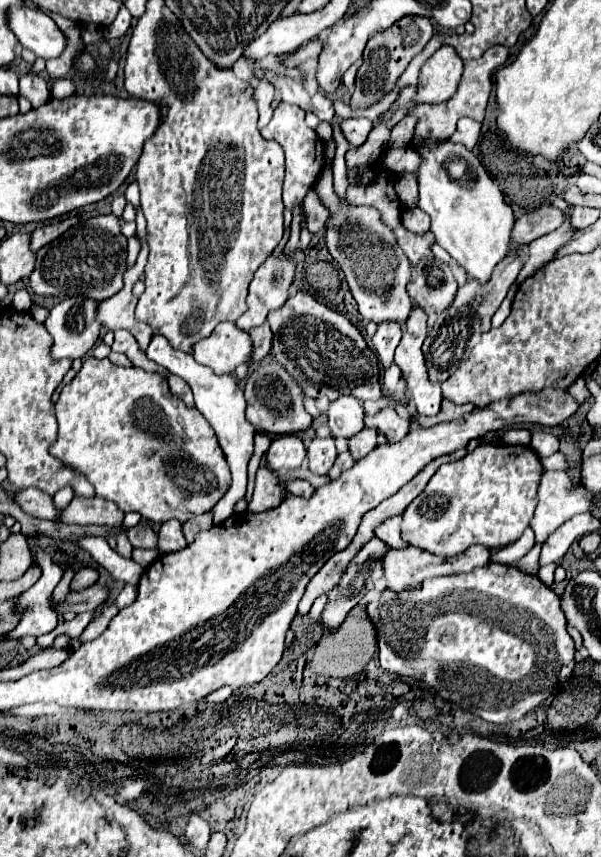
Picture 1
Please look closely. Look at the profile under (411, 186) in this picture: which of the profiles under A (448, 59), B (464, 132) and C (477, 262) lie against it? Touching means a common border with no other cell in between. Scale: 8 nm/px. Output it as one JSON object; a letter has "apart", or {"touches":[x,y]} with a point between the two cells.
{"A":"apart","B":"apart","C":{"touches":[418,188]}}

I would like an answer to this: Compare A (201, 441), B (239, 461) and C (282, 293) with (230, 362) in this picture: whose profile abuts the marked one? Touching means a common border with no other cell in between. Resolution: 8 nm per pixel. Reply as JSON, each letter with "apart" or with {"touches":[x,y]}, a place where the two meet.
{"A":"apart","B":{"touches":[209,366]},"C":{"touches":[240,328]}}

